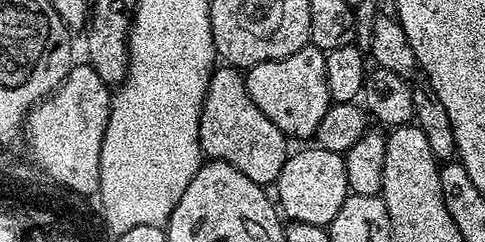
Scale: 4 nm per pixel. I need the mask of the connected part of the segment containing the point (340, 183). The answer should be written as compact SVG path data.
M312 145L310 149L293 152L283 165L276 182L276 194L283 216L291 222L329 226L349 196L345 161L341 154Z

